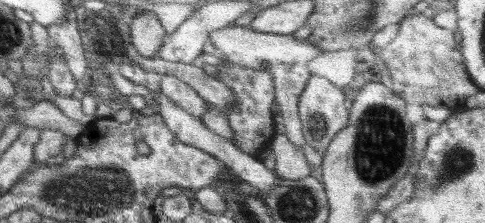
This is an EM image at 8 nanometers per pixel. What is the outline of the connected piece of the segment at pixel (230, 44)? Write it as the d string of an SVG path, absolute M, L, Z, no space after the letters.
M230 25L216 30L209 36L209 42L214 46L216 54L224 58L226 62L252 68L265 70L272 75L275 86L275 101L280 106L283 123L280 130L286 138L300 148L305 144L302 123L297 111L300 95L305 89L311 74L306 64L322 54L322 49L314 47L307 39L296 39L292 34L272 34L268 32L256 32L249 27L232 27Z

